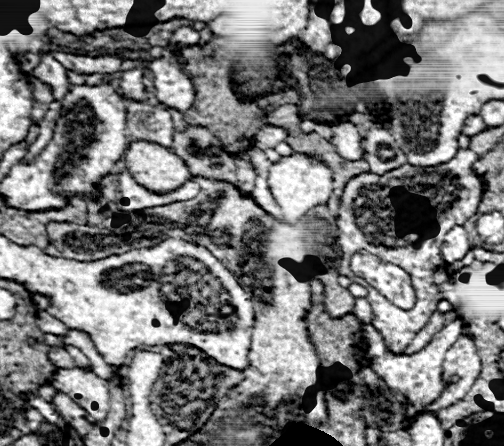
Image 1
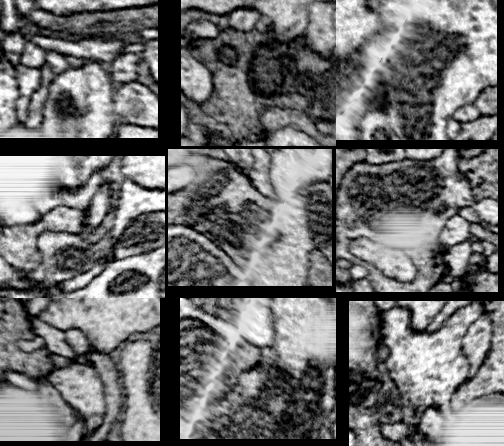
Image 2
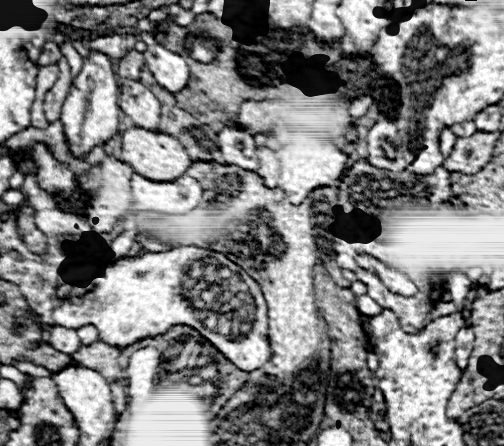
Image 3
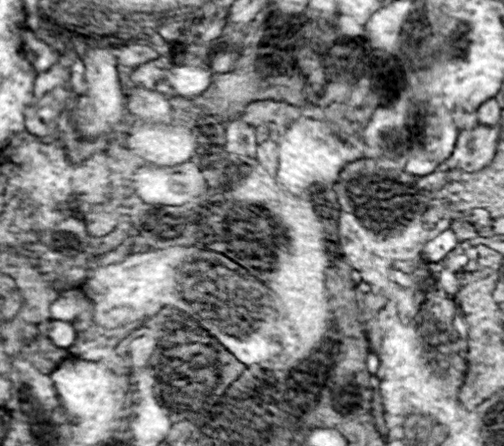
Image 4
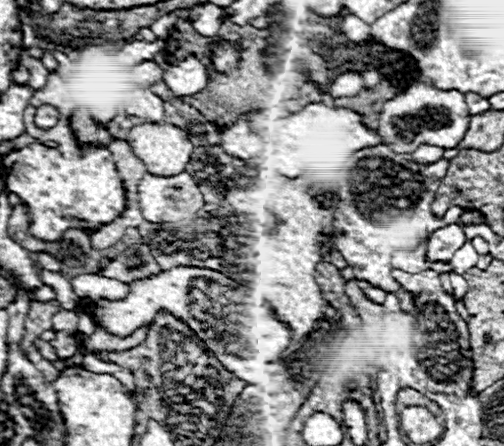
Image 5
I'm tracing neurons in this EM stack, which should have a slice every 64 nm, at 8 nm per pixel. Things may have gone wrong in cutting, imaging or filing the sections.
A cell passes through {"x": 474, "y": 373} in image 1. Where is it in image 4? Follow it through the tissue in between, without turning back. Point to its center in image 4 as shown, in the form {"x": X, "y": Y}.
{"x": 460, "y": 323}

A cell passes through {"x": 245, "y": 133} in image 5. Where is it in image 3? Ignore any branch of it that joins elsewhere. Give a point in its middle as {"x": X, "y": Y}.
{"x": 238, "y": 147}

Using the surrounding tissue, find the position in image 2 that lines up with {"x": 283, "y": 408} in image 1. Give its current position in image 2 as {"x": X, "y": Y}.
{"x": 299, "y": 395}

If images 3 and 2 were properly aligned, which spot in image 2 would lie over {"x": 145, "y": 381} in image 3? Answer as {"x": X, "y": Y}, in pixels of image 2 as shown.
{"x": 141, "y": 371}

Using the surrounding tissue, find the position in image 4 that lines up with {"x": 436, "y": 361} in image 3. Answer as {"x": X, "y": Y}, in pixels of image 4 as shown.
{"x": 438, "y": 355}

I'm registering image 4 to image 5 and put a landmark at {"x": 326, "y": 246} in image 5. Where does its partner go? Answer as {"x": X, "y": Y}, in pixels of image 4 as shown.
{"x": 335, "y": 251}

